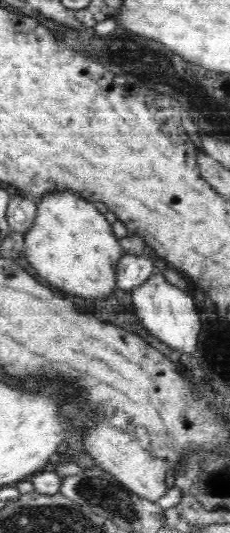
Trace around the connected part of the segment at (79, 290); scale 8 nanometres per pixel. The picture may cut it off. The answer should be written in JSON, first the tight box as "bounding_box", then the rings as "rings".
{"bounding_box":[24,196,127,298],"rings":[[[43,196],[37,200],[37,210],[32,227],[24,235],[24,254],[27,261],[47,278],[53,286],[83,298],[103,298],[117,290],[117,271],[119,262],[127,252],[113,233],[107,218],[81,196]]]}

